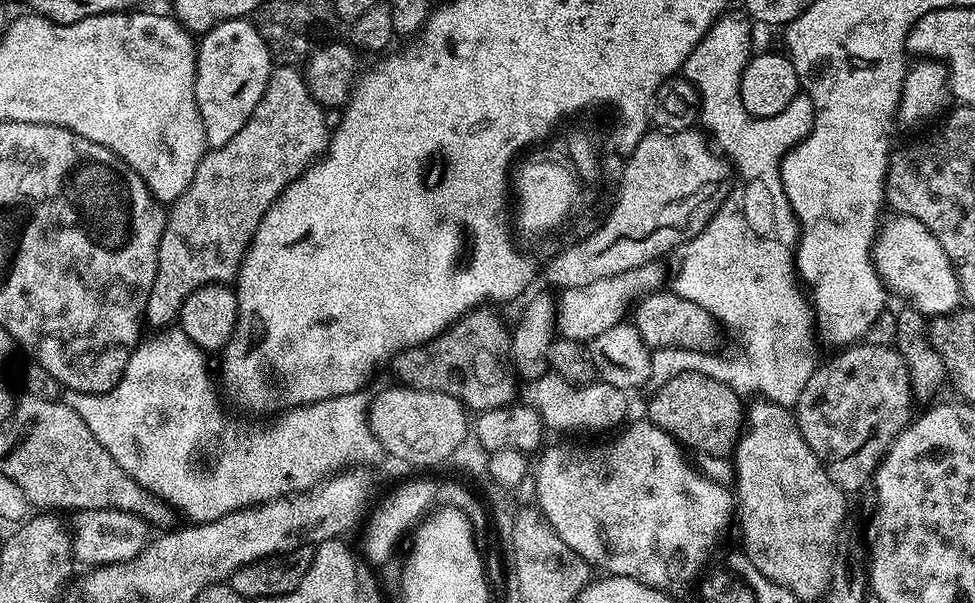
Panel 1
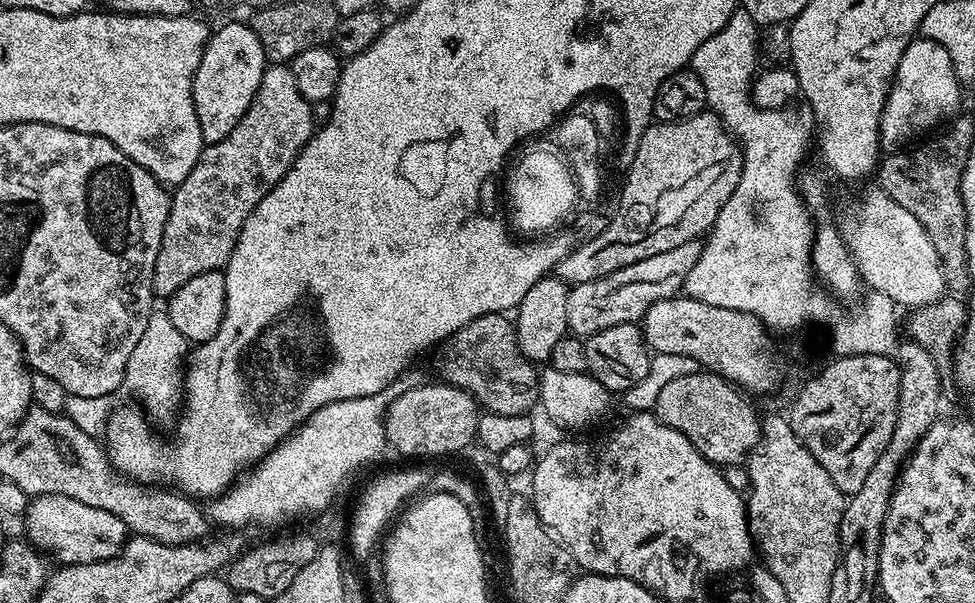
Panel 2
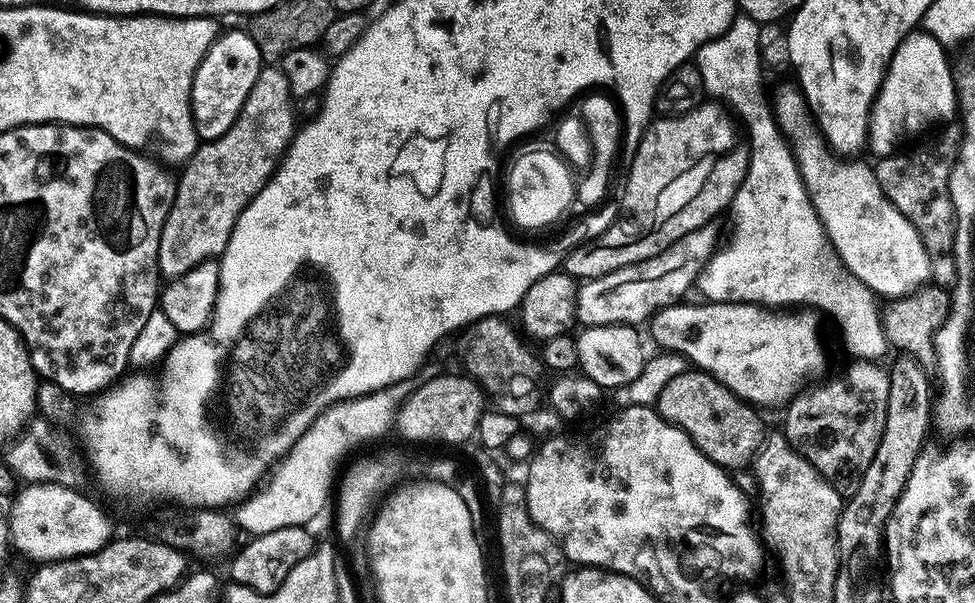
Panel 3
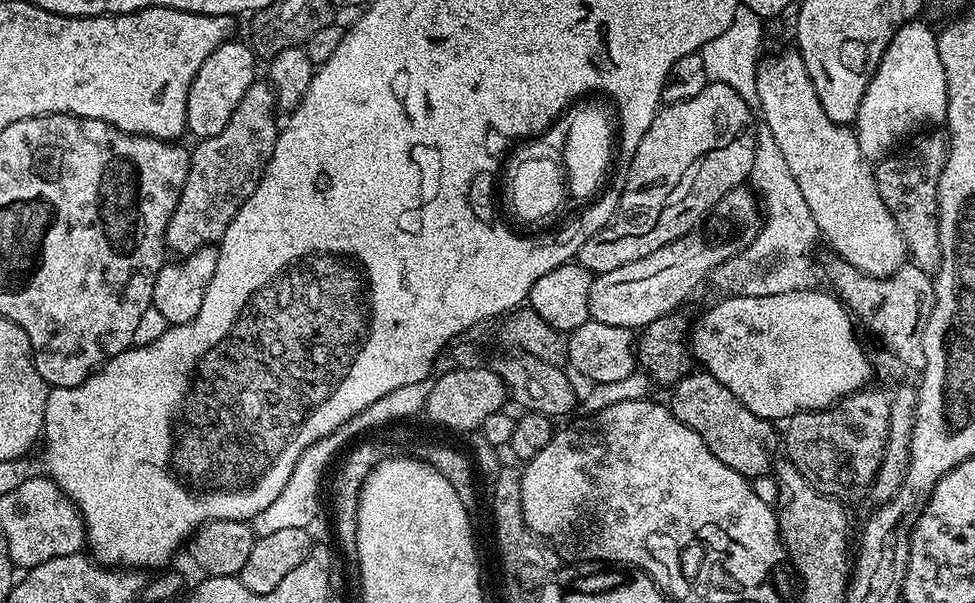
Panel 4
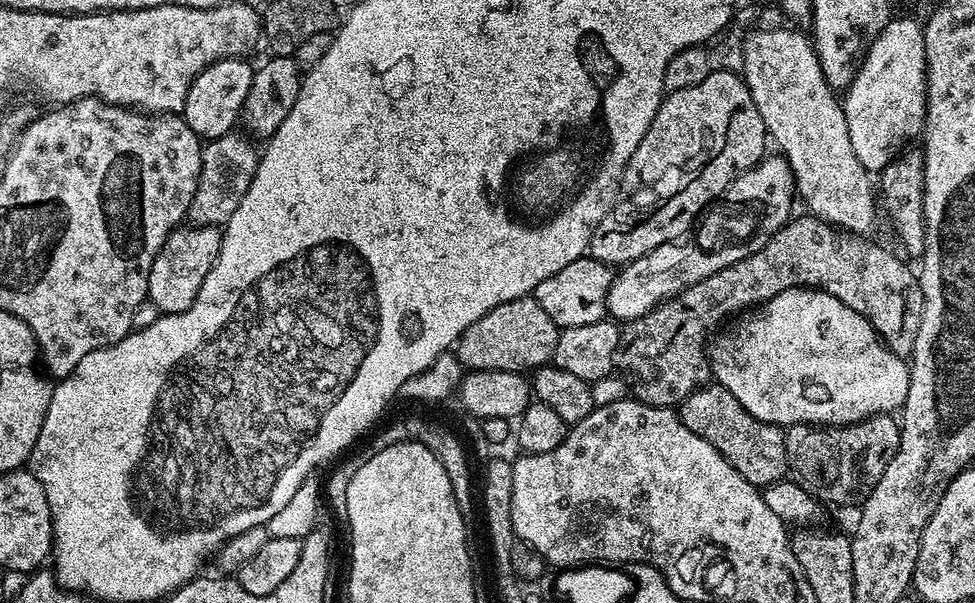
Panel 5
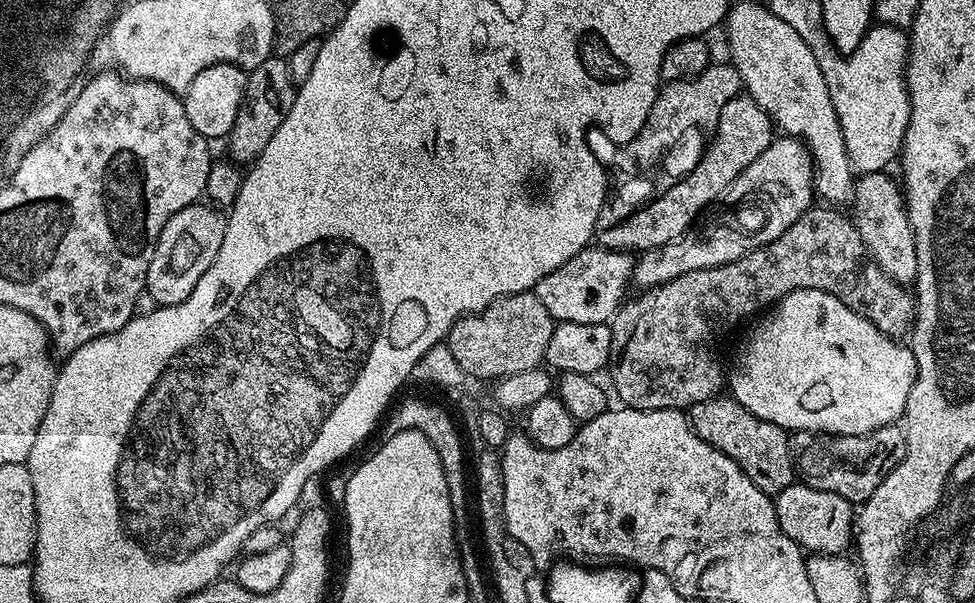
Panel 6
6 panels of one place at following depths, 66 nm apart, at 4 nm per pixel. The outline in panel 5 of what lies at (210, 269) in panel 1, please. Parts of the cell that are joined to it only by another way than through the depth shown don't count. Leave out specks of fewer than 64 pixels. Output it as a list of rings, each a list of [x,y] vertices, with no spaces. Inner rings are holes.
[[[233,130],[227,132],[225,136],[219,136],[204,144],[202,174],[198,178],[198,190],[194,190],[194,198],[188,207],[187,219],[193,225],[223,226],[227,224],[230,214],[234,214],[242,198],[246,198],[246,190],[250,190],[250,182],[254,182],[260,152],[247,135],[239,136],[238,133],[239,131]]]

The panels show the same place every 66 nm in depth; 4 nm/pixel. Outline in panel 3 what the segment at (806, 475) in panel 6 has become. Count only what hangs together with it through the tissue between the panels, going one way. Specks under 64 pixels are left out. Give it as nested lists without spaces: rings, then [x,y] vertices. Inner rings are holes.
[[[856,362],[853,365],[841,380],[821,383],[816,386],[821,388],[816,388],[813,392],[803,391],[791,401],[787,405],[788,413],[784,416],[782,428],[782,435],[788,439],[788,445],[802,454],[802,458],[806,458],[806,462],[810,462],[810,466],[814,466],[814,470],[818,470],[818,474],[822,474],[822,478],[826,478],[826,482],[830,482],[830,486],[834,486],[834,490],[838,490],[842,498],[847,498],[854,490],[858,490],[866,468],[870,466],[870,462],[874,462],[874,454],[878,450],[878,442],[882,442],[882,430],[886,426],[886,406],[890,402],[888,372],[880,369],[881,365],[876,362]]]

